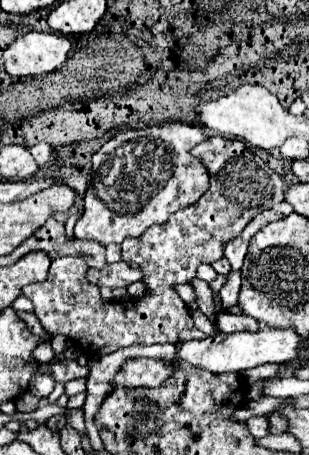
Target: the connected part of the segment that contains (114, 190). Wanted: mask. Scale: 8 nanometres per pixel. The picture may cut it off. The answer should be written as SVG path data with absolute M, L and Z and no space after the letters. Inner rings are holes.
M166 122L162 126L148 126L142 130L128 130L114 134L98 152L92 154L92 180L84 196L84 212L76 222L74 236L98 240L104 246L110 242L122 244L126 236L140 236L152 224L164 224L178 208L194 204L208 190L206 166L190 154L190 150L204 142L206 136L198 126L182 122Z

